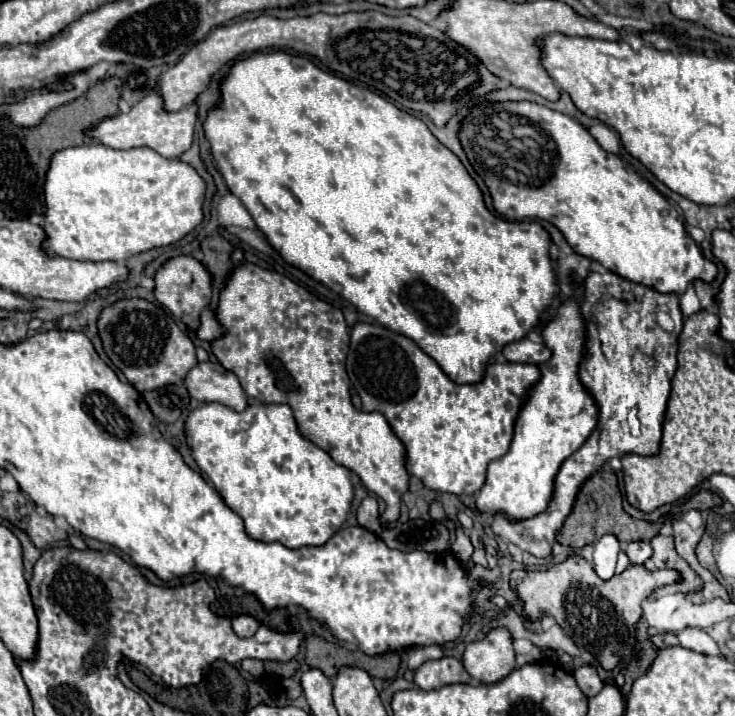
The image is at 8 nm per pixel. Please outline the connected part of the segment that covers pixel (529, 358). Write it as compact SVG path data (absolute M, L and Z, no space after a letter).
M522 339L518 343L510 343L510 347L504 347L504 355L512 363L540 365L552 357L552 351L546 345L538 345L538 343L532 343L530 339Z

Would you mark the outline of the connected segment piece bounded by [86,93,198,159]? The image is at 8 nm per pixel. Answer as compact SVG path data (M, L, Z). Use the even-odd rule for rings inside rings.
M158 93L146 95L140 103L136 103L128 115L120 113L112 119L100 121L94 129L88 129L86 135L90 135L94 141L104 143L112 149L132 149L132 147L150 147L162 157L176 157L182 155L184 151L190 149L192 137L194 137L194 125L198 119L198 107L196 105L186 105L180 111L168 113L164 109L164 101Z

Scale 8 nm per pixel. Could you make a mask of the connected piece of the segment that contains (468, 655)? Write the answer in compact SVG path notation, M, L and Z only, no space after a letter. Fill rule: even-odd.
M494 629L486 639L468 643L462 663L472 679L480 683L498 683L516 667L510 633L506 629Z

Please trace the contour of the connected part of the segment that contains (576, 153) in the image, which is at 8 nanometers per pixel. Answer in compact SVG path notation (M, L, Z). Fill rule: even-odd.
M530 101L486 103L472 109L474 125L462 125L462 147L490 189L494 209L506 219L542 219L554 223L572 249L602 263L608 271L646 285L658 293L682 295L694 281L712 283L718 275L716 263L702 255L702 249L686 235L684 221L670 201L636 175L618 155L606 153L576 119Z

